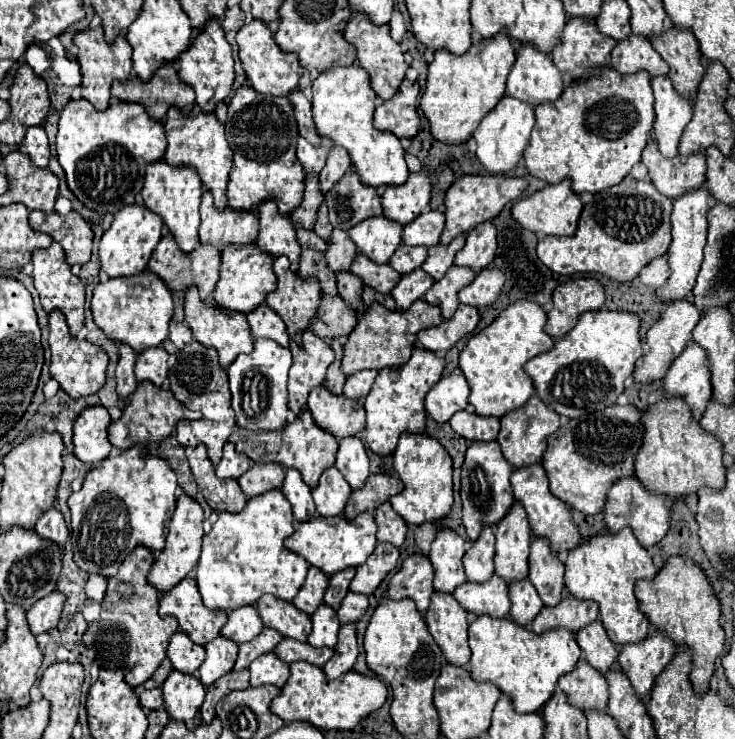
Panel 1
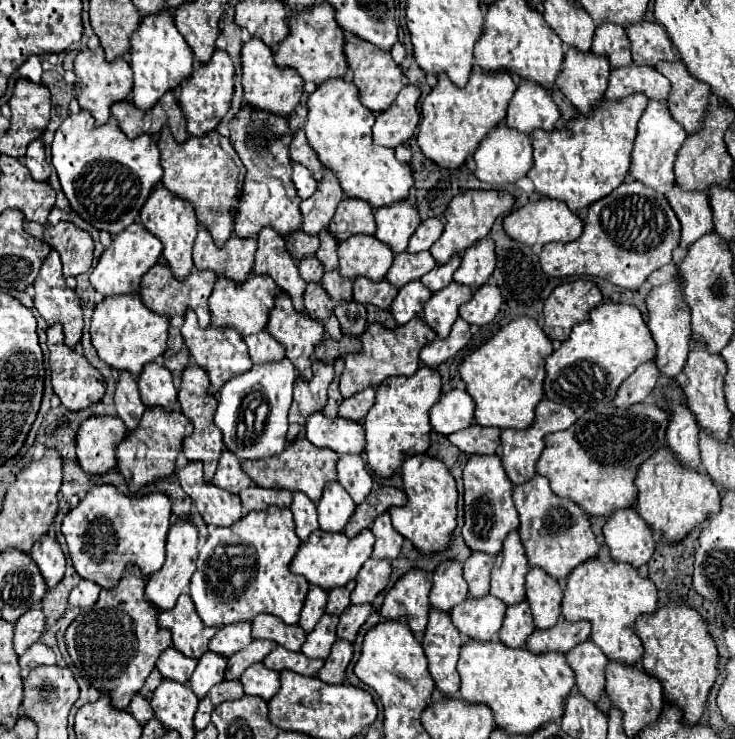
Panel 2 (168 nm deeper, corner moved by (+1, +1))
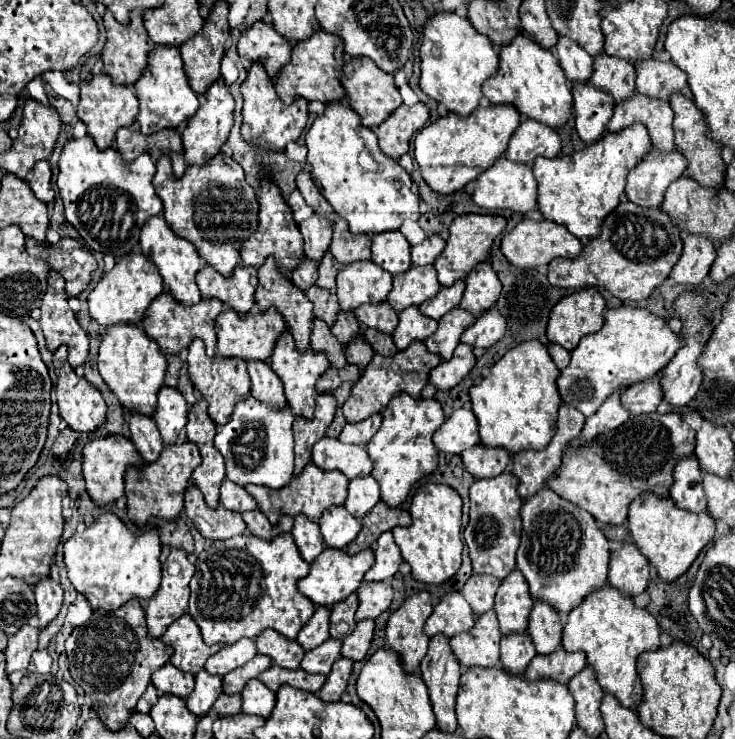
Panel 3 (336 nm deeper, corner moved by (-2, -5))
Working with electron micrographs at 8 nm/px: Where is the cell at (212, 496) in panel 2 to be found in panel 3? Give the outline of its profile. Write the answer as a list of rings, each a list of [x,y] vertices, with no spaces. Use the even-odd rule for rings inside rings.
[[[190,481],[184,495],[184,513],[188,515],[188,519],[192,519],[194,527],[210,541],[230,539],[246,531],[246,523],[242,521],[240,513],[228,511],[222,505],[218,505],[216,509],[208,507],[202,491],[194,481]]]

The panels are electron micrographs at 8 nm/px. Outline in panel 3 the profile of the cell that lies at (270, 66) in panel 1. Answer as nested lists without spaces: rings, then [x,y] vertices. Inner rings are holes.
[[[260,61],[252,63],[252,67],[248,71],[248,77],[240,85],[240,89],[242,89],[242,95],[244,95],[242,137],[246,137],[248,143],[254,143],[254,145],[268,143],[270,149],[282,151],[286,147],[286,143],[296,141],[300,137],[300,133],[304,131],[304,127],[308,123],[308,101],[296,97],[290,105],[286,105],[278,97],[278,93],[274,89],[274,81],[264,71],[264,65]]]

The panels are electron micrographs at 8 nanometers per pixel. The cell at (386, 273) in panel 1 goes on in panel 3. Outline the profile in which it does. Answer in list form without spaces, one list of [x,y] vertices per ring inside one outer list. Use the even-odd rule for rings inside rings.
[[[386,301],[376,303],[376,305],[364,303],[354,311],[354,315],[362,325],[376,327],[378,331],[384,331],[384,333],[392,333],[398,323],[398,313]]]

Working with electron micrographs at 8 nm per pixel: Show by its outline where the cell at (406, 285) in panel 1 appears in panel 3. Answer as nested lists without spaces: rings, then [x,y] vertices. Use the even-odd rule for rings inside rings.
[[[406,307],[398,315],[398,327],[394,329],[394,343],[398,349],[408,347],[414,339],[424,341],[428,335],[436,331],[436,321],[428,319],[420,313],[418,307]]]

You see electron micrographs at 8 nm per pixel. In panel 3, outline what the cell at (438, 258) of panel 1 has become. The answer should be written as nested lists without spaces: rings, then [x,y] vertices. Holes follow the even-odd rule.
[[[458,279],[452,287],[442,287],[434,297],[424,301],[420,305],[420,311],[432,319],[440,319],[440,315],[444,315],[446,311],[450,311],[460,303],[462,293],[464,293],[464,281]]]

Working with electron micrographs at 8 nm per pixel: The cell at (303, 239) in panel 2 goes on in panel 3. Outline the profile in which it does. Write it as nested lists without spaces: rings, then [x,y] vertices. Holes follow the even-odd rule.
[[[304,257],[302,263],[292,271],[290,279],[292,279],[292,283],[294,283],[296,287],[300,287],[302,291],[306,291],[306,289],[308,289],[310,285],[314,285],[316,279],[318,279],[316,269],[318,269],[318,263],[312,261],[312,259],[308,259],[308,257]]]

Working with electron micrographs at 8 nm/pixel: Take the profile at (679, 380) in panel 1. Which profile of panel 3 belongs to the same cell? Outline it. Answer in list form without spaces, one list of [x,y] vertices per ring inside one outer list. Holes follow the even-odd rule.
[[[696,455],[682,457],[674,467],[674,485],[670,489],[676,505],[690,511],[706,509],[706,495],[702,487],[702,473]]]

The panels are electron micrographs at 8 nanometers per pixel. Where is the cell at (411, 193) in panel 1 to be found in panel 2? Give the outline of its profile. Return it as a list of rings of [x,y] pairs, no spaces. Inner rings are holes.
[[[407,201],[399,205],[389,205],[375,211],[377,233],[375,237],[385,243],[393,253],[403,253],[407,249],[409,237],[415,233],[421,223],[415,207],[409,207]]]

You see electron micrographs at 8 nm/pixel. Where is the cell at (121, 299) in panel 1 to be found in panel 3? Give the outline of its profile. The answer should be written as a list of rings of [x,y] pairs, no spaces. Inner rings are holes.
[[[118,323],[106,327],[106,333],[100,341],[98,353],[98,371],[108,383],[108,387],[116,393],[120,403],[130,411],[138,411],[150,415],[156,407],[156,393],[164,383],[166,373],[166,355],[160,345],[142,331],[140,325],[134,323]]]

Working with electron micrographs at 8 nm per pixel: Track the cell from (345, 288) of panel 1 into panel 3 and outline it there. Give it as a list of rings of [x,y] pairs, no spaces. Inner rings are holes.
[[[362,335],[358,339],[354,337],[348,343],[348,347],[346,347],[346,359],[348,359],[348,363],[358,365],[360,369],[364,369],[370,363],[372,355],[374,355],[374,351],[370,349],[370,343],[366,343],[366,339]]]

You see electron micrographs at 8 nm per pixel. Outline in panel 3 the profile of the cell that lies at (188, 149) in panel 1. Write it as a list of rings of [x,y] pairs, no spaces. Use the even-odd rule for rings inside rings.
[[[224,153],[214,155],[204,165],[188,165],[186,173],[180,179],[174,177],[170,155],[160,155],[156,169],[158,171],[154,175],[154,187],[164,203],[164,219],[170,227],[174,227],[176,235],[194,243],[206,263],[228,277],[240,263],[240,243],[248,239],[248,235],[252,235],[252,229],[256,229],[258,221],[256,195],[254,189],[246,183],[244,169]],[[214,193],[218,193],[220,197],[200,201],[204,195]]]

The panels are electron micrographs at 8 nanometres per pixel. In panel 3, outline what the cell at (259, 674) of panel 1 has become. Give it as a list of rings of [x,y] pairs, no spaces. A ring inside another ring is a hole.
[[[252,679],[242,691],[242,699],[244,699],[242,701],[244,713],[268,717],[274,709],[276,693],[272,689],[268,689],[264,683],[260,683],[260,679]]]

